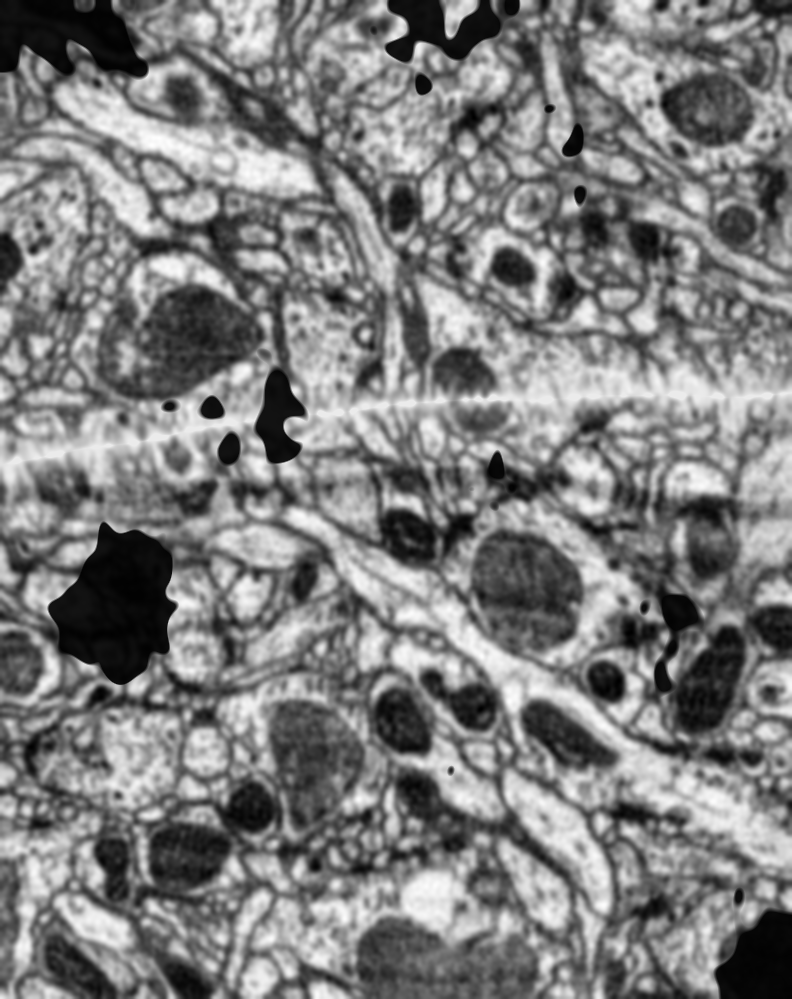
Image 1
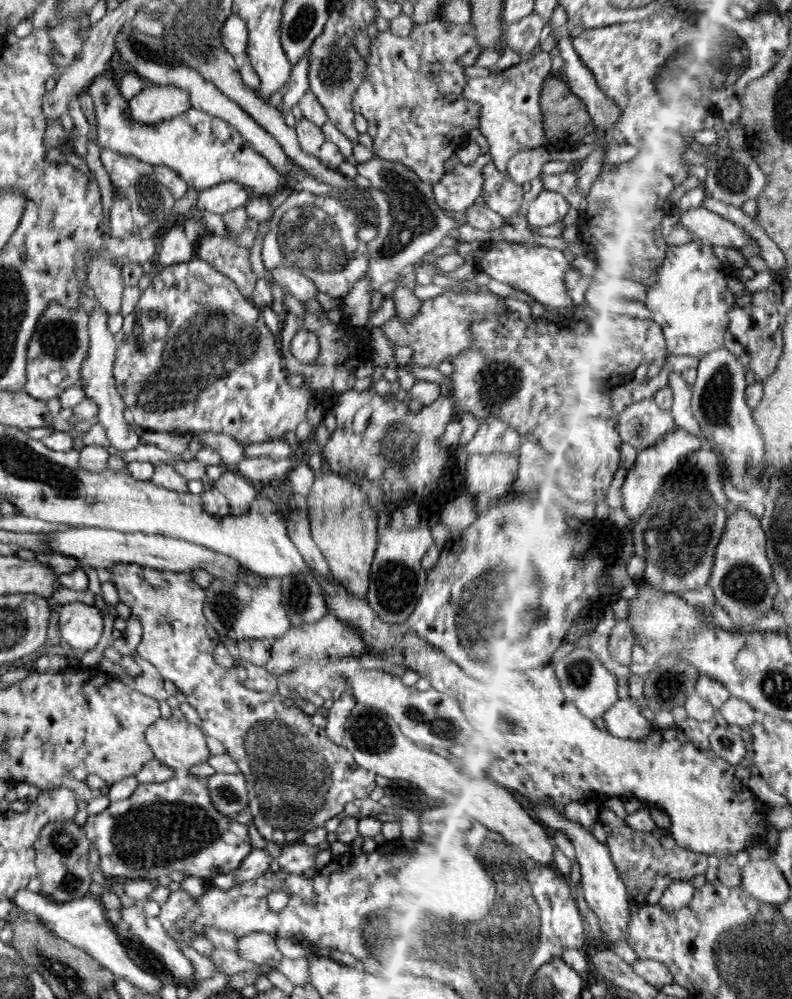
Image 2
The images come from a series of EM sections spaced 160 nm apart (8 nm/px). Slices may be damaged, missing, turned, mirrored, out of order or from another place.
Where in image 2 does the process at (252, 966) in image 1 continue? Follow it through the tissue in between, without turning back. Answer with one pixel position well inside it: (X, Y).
(261, 948)

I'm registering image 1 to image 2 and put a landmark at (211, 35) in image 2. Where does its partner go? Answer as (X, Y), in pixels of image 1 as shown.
(199, 30)

